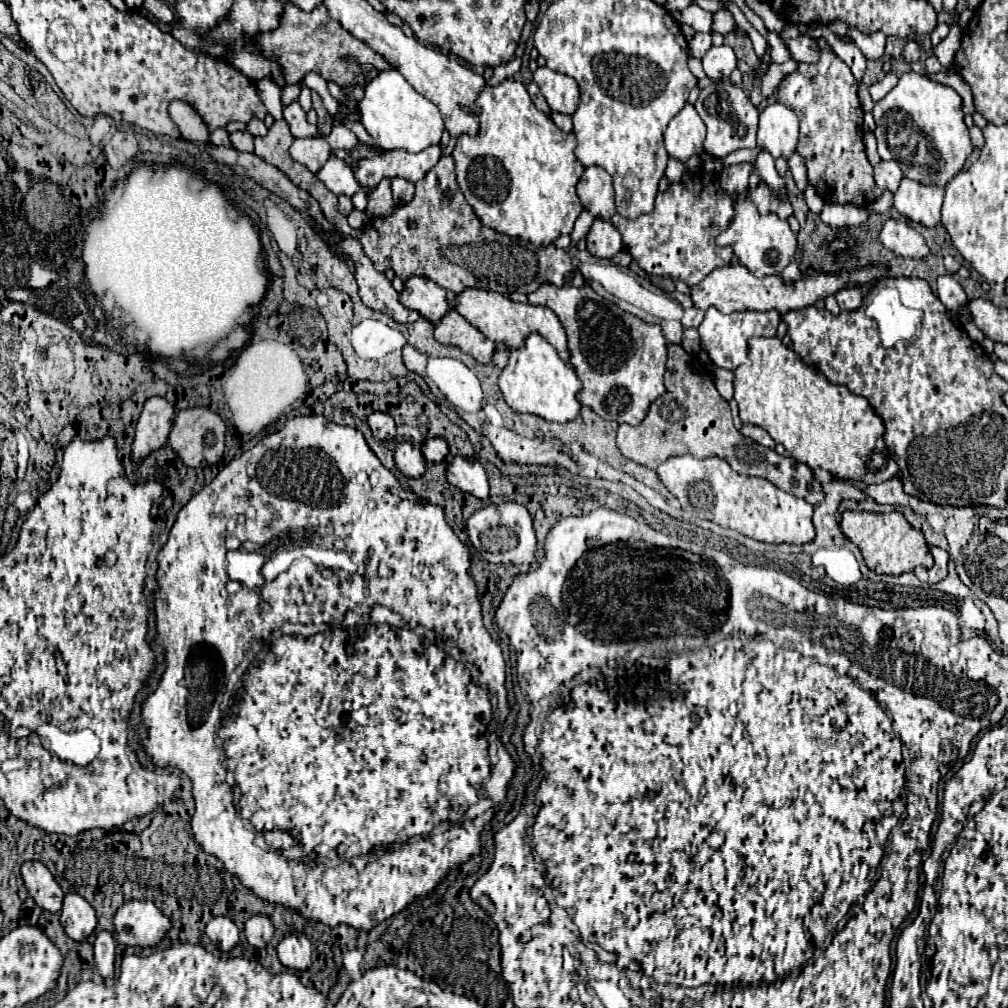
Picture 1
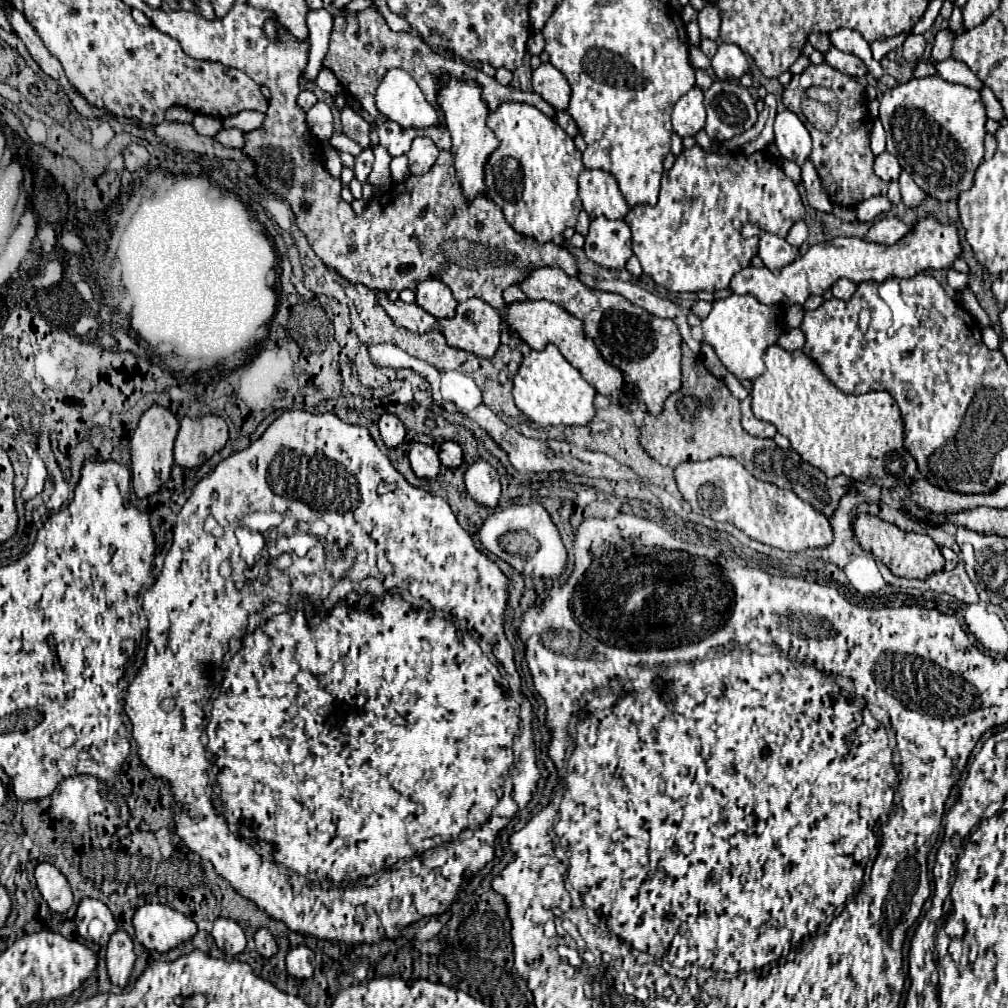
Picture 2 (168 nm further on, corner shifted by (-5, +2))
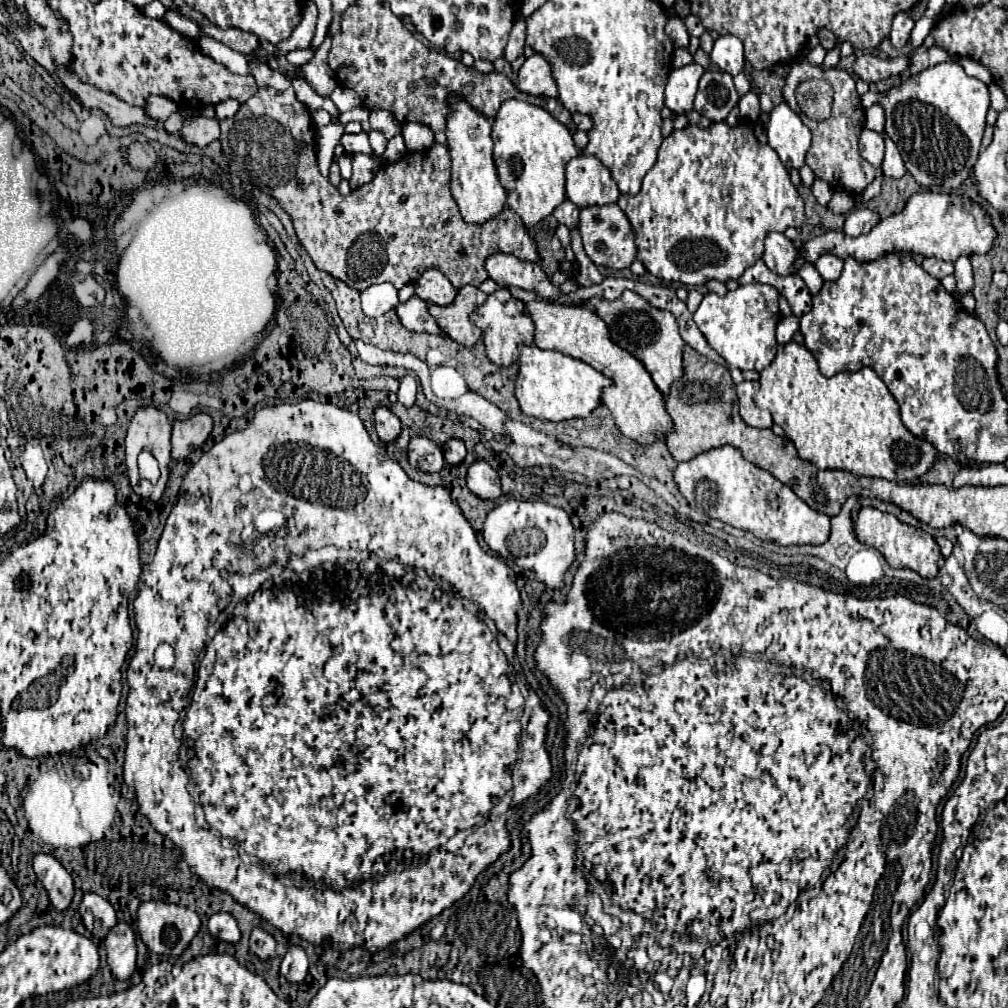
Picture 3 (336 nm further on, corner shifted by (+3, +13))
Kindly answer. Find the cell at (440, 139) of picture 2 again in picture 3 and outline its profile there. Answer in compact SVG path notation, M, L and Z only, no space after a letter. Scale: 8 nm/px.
M372 110L370 112L370 128L372 130L380 130L380 132L384 132L388 138L392 138L396 132L400 132L400 124L390 124L390 120L388 120L388 112L386 110Z

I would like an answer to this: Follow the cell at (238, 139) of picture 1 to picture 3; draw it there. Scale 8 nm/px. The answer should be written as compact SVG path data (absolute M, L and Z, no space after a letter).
M194 116L194 118L186 118L184 120L184 126L180 130L180 138L186 142L186 144L192 144L192 146L208 146L210 142L218 140L218 120L212 120L212 118L206 118L206 116Z

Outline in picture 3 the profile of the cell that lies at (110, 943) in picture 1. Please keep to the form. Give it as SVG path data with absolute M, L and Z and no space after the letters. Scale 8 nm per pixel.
M118 922L110 930L106 938L106 952L108 966L118 980L128 980L136 972L136 934L128 924Z

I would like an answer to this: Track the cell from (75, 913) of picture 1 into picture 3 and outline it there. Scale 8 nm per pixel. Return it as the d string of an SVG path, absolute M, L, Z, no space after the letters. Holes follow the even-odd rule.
M88 892L84 894L82 898L82 904L80 904L80 914L82 914L82 922L84 926L98 938L104 938L108 934L108 930L112 926L116 926L116 912L112 908L112 904L108 900L104 900L102 896L94 894L94 892ZM96 920L102 920L102 928L100 930L94 930L94 922Z

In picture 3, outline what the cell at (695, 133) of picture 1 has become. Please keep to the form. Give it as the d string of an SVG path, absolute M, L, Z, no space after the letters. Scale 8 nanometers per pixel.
M696 62L682 68L674 68L666 84L666 106L676 114L686 114L692 110L692 102L698 90L698 80L704 68Z

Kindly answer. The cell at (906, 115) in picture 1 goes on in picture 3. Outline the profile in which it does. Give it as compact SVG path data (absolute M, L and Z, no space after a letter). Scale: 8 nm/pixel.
M942 62L910 76L888 94L862 94L864 108L874 102L886 110L886 134L896 142L904 166L914 180L926 188L938 186L944 192L958 190L978 160L986 112L990 108L988 86L968 76L960 64Z

